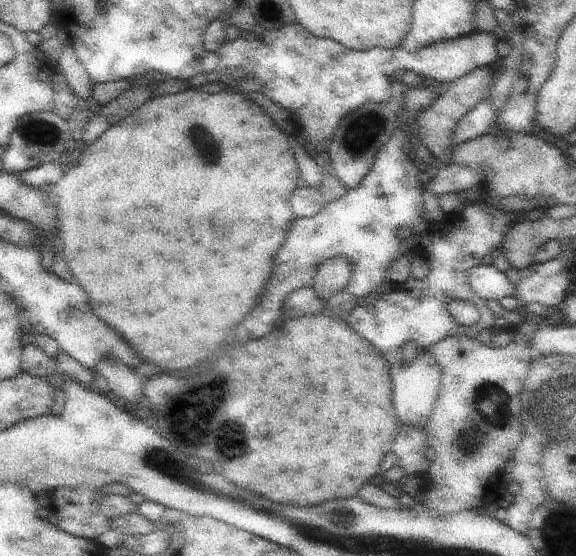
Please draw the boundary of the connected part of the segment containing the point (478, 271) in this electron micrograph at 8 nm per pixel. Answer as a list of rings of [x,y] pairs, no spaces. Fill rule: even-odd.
[[[488,261],[475,265],[468,274],[468,283],[476,295],[488,299],[502,299],[514,296],[515,285],[506,277],[505,272],[499,271]]]

